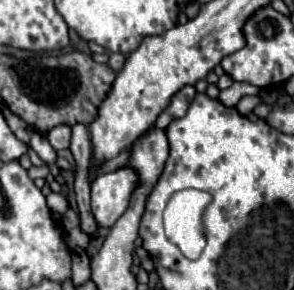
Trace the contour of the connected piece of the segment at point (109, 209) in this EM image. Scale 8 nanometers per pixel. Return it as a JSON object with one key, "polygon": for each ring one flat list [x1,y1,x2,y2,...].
{"polygon":[[130,167,96,177,90,183,90,205,100,227,112,227,130,203,130,193,136,189,138,177]]}

